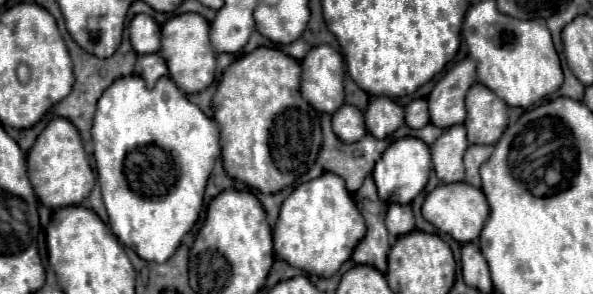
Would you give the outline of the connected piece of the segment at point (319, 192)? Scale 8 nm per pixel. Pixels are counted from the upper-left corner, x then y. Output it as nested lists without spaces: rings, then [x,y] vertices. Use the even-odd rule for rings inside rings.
[[[324,173],[318,179],[298,185],[284,199],[278,223],[274,227],[274,251],[280,259],[284,259],[288,265],[296,269],[302,269],[318,277],[332,277],[342,267],[342,263],[352,257],[354,245],[358,245],[358,241],[362,241],[364,235],[366,235],[366,223],[362,221],[362,215],[358,213],[358,207],[354,205],[342,177],[334,173]]]

